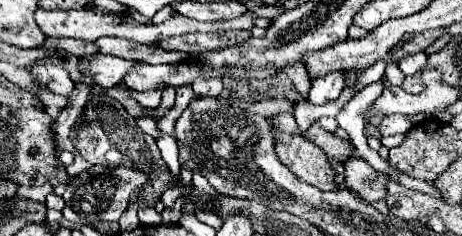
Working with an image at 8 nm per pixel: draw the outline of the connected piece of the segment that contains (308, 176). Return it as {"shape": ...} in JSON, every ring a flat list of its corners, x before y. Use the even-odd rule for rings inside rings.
{"shape":[[273,127,275,153,293,175,321,191,339,191,335,169,325,159,325,153,301,135,285,135]]}

